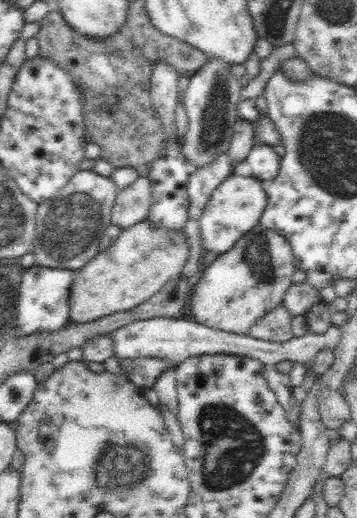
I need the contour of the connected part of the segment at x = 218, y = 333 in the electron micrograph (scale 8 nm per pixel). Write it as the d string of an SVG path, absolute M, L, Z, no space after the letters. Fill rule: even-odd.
M155 317L145 320L130 322L110 333L114 344L114 354L117 358L161 358L167 363L177 363L202 354L225 353L239 355L261 362L265 367L275 367L283 360L291 360L294 364L312 362L320 350L330 348L335 350L339 344L341 335L340 327L331 325L323 334L307 332L300 337L291 337L287 342L271 342L252 337L247 334L235 334L225 332L218 328L211 328L197 321L186 318Z

